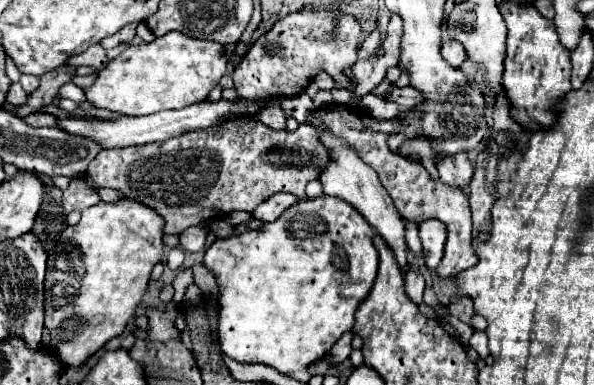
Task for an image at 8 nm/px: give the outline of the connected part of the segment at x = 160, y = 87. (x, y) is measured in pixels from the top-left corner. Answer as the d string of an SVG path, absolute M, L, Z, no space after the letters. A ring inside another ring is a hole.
M170 33L152 43L130 45L100 71L96 81L84 89L86 101L98 109L108 109L118 115L152 115L164 109L182 109L188 103L198 103L208 97L226 73L224 47L190 39L182 33Z

